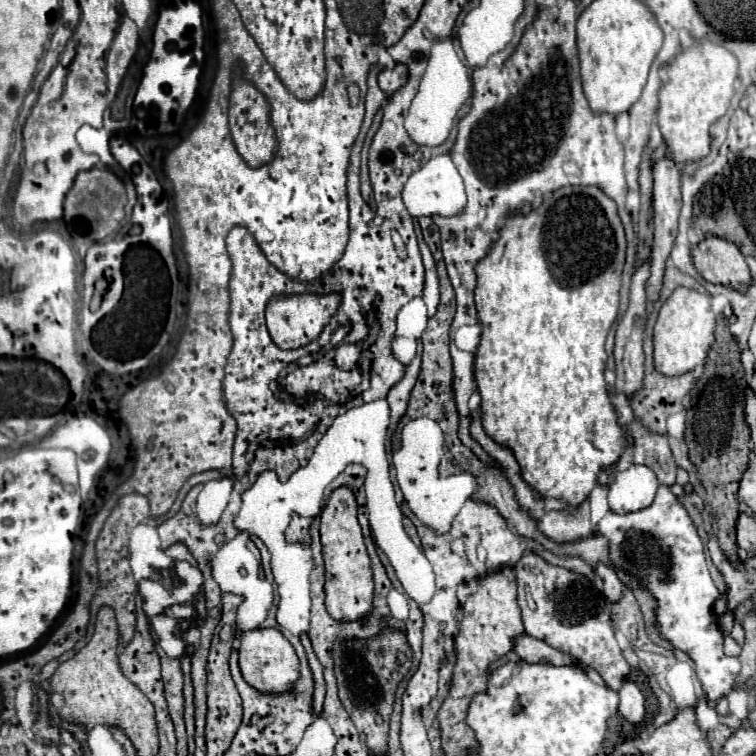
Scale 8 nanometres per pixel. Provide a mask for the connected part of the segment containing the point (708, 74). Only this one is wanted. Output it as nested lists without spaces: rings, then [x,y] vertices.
[[[702,39],[690,49],[682,51],[668,65],[668,83],[660,89],[660,109],[658,109],[658,127],[668,145],[668,157],[684,167],[696,163],[710,153],[712,137],[710,127],[726,115],[734,83],[738,79],[738,61],[724,47]]]

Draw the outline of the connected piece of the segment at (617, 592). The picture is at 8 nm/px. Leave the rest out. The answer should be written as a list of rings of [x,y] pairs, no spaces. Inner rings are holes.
[[[598,563],[596,573],[598,573],[598,577],[602,579],[604,597],[606,597],[610,603],[618,603],[618,601],[622,599],[622,589],[624,589],[624,585],[622,585],[620,579],[616,577],[614,569],[610,569],[610,567],[604,565],[604,563]]]

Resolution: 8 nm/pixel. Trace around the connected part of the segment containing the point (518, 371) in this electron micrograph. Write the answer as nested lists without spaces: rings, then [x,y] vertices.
[[[562,187],[558,189],[550,201],[546,201],[540,209],[530,211],[528,215],[516,215],[508,219],[508,223],[502,227],[498,241],[492,245],[490,253],[476,265],[478,275],[478,287],[476,287],[476,309],[480,311],[480,325],[482,325],[482,339],[476,351],[476,365],[474,365],[474,377],[478,385],[478,393],[482,397],[482,425],[490,437],[502,447],[508,447],[522,471],[522,479],[538,491],[540,497],[552,497],[560,499],[568,507],[578,507],[590,491],[598,485],[598,477],[604,469],[616,465],[616,461],[626,453],[626,449],[632,447],[632,439],[628,437],[626,429],[618,423],[616,407],[610,401],[608,385],[604,379],[606,369],[606,335],[618,315],[620,305],[620,265],[624,267],[624,253],[626,253],[626,239],[624,239],[624,227],[620,223],[620,217],[616,213],[614,199],[606,197],[602,189],[598,187]]]

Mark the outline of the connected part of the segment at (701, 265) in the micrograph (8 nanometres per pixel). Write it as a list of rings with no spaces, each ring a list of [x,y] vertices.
[[[706,237],[692,249],[692,257],[698,273],[710,283],[738,289],[740,293],[746,293],[752,285],[752,275],[744,255],[726,239]]]

